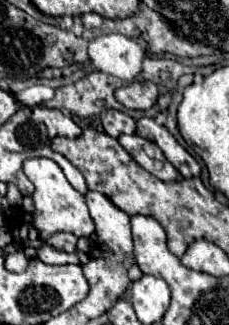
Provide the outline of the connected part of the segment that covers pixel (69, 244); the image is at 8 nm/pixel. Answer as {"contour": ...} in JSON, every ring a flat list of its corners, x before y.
{"contour":[[57,232,53,236,49,236,49,246,63,250,63,252,75,252,77,246,77,236,69,234,69,232]]}

